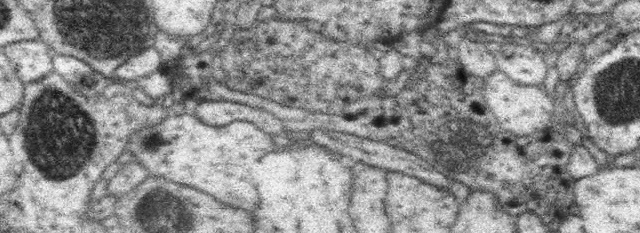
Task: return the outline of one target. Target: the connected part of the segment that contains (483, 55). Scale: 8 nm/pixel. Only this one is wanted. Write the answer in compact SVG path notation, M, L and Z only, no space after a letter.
M468 39L458 49L458 59L461 67L469 75L485 79L487 74L496 68L496 60L479 41Z

